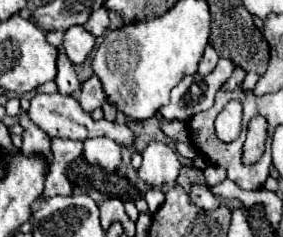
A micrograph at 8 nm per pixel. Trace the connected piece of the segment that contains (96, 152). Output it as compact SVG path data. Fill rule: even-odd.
M108 137L86 139L84 157L90 165L98 165L106 173L116 173L122 167L122 147Z

